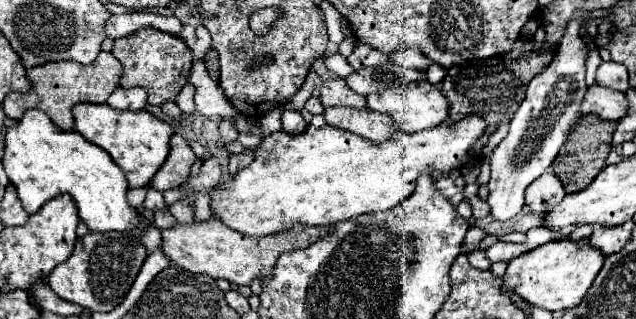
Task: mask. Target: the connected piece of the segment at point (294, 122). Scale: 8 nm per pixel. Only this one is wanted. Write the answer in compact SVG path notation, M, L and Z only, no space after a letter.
M284 110L284 114L282 114L282 128L284 128L284 132L288 132L288 134L300 134L300 132L304 132L306 122L304 122L304 118L300 116L300 112Z

